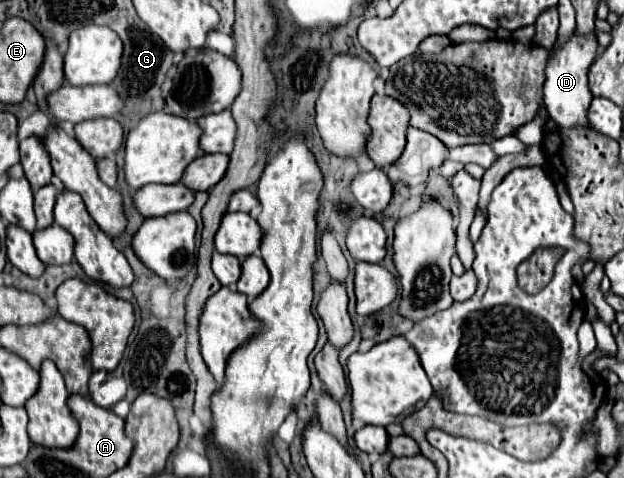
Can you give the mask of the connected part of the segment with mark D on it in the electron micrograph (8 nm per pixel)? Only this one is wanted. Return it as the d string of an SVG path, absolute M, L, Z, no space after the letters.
M570 35L568 43L558 51L558 55L548 63L546 67L546 83L544 83L544 103L552 117L552 121L560 129L592 129L588 121L588 107L592 101L592 93L588 89L588 67L596 59L596 37L592 39L576 39L576 35Z

